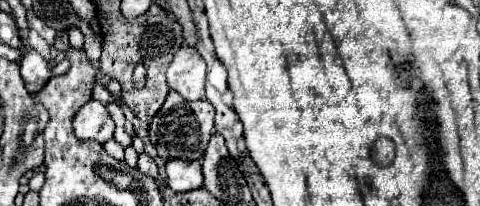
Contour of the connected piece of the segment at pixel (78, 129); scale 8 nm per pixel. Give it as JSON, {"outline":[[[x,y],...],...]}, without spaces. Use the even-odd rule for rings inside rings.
{"outline":[[[87,101],[71,119],[75,137],[81,141],[99,141],[105,143],[113,137],[115,123],[105,111],[105,105],[101,101]]]}

